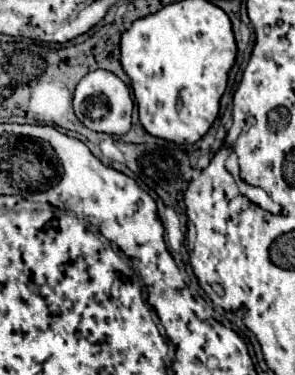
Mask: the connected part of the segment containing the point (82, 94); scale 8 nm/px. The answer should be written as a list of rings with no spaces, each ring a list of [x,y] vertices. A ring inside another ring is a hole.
[[[97,69],[97,71],[87,73],[75,89],[73,107],[75,107],[77,119],[93,131],[109,133],[109,135],[125,135],[131,127],[131,113],[133,113],[131,93],[129,93],[127,85],[111,71]]]

